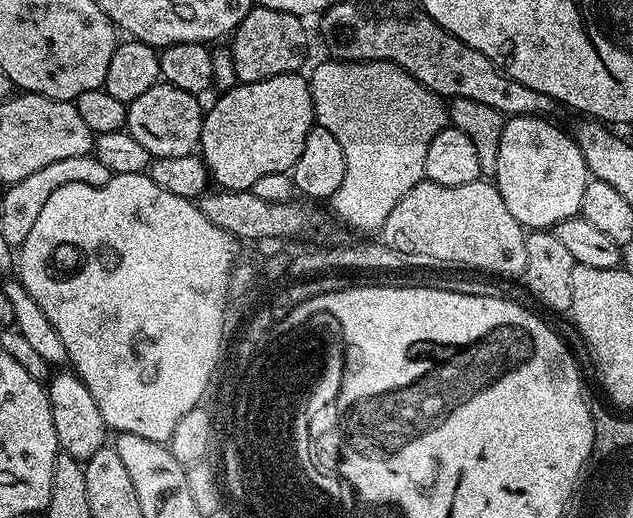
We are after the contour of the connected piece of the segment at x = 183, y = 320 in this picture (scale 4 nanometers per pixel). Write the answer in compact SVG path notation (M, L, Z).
M146 172L115 174L103 186L64 184L64 188L56 188L56 192L48 196L44 208L40 208L40 216L36 216L36 224L32 224L32 232L28 232L28 240L24 240L17 251L16 274L32 300L40 304L40 312L52 320L52 328L60 332L60 340L64 340L64 348L68 348L73 373L81 378L88 392L92 392L100 408L100 416L104 416L111 431L169 443L176 424L180 424L189 411L189 401L198 398L198 389L204 388L206 373L213 367L224 278L233 272L233 266L240 258L238 246L239 239L224 232L224 228L216 228L216 224L212 224L212 220L208 220L208 216L204 216L204 212L200 212L191 199L164 192L164 188L157 186Z

